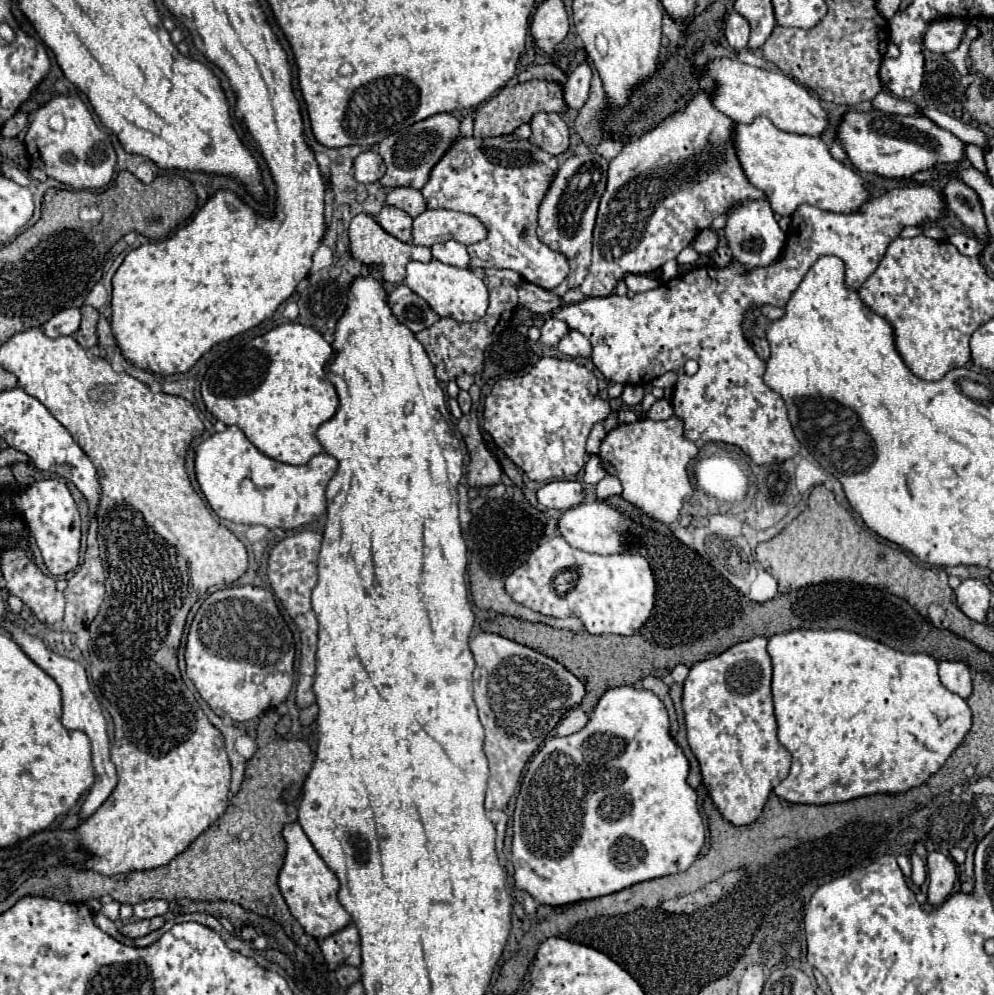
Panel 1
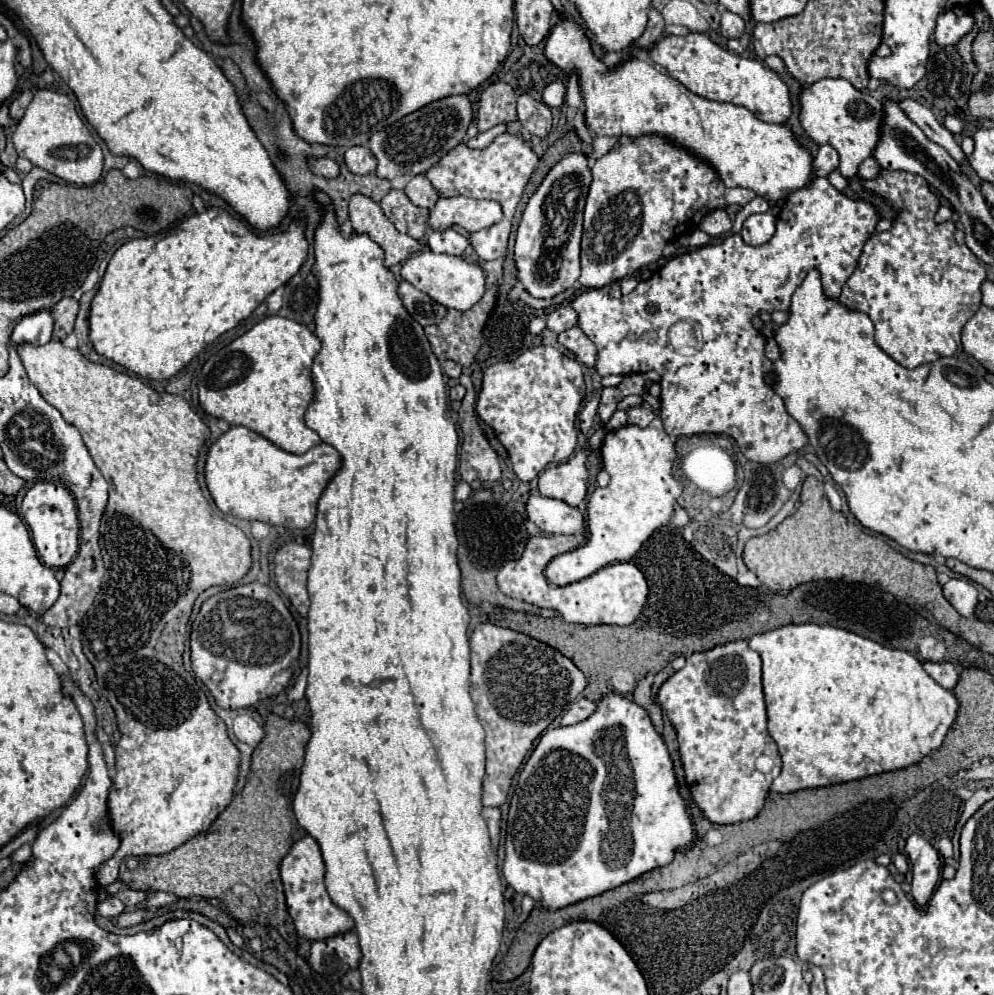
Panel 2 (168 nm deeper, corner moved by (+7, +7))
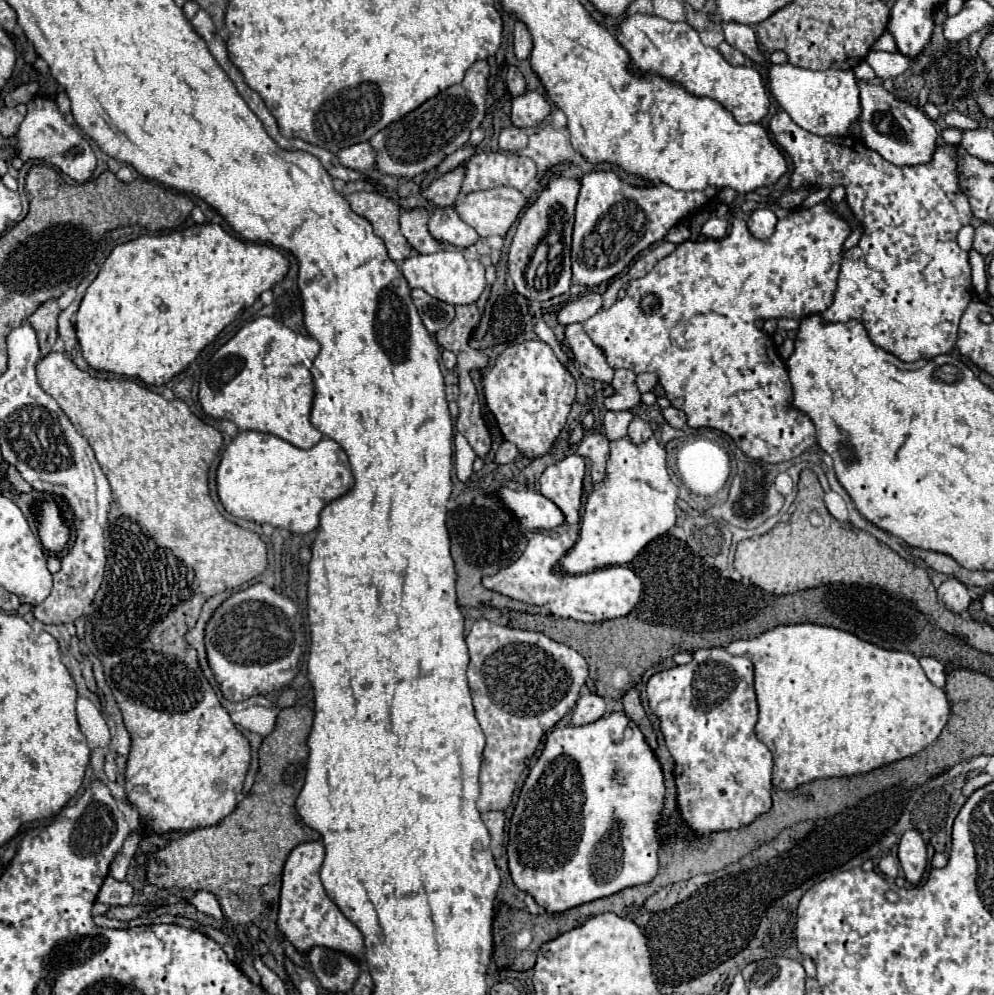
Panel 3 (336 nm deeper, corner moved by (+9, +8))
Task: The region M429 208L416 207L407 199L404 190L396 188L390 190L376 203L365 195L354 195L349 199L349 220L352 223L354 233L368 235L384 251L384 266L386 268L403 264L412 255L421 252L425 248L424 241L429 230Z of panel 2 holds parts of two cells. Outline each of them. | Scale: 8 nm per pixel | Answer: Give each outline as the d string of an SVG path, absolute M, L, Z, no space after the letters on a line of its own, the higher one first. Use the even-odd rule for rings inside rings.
M396 188L390 190L379 201L384 215L396 227L397 231L410 237L426 241L429 230L428 213L429 208L416 207L407 199L404 190Z
M357 194L349 199L349 220L355 234L368 235L381 247L385 253L383 262L386 268L403 264L425 248L421 240L398 232L379 203L365 195Z

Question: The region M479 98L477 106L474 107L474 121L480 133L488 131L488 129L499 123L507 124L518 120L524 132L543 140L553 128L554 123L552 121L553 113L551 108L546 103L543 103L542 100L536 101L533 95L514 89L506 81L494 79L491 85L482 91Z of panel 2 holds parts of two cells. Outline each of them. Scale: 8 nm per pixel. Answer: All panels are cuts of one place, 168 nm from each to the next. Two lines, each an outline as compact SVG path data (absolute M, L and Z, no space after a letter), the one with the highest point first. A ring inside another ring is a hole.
M500 79L482 91L477 106L474 107L474 121L480 133L488 131L499 123L517 120L517 101L521 91Z
M521 92L517 101L517 120L523 127L523 131L544 139L553 128L553 113L551 108L542 100L536 101L533 95Z

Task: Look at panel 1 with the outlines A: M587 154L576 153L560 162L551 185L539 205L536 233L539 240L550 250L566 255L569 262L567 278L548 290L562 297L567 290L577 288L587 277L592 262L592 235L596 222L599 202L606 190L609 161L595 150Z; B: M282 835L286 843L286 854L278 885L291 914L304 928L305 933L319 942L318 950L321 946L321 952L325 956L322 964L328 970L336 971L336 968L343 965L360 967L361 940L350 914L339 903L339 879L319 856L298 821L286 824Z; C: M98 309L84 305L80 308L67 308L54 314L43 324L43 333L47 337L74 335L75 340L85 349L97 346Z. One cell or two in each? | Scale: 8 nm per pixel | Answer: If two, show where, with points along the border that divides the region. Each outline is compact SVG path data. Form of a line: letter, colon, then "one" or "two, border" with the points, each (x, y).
A: one
B: two, border (352, 923), (348, 923), (339, 931), (324, 937), (319, 942)
C: two, border (80, 308), (79, 327), (74, 334)

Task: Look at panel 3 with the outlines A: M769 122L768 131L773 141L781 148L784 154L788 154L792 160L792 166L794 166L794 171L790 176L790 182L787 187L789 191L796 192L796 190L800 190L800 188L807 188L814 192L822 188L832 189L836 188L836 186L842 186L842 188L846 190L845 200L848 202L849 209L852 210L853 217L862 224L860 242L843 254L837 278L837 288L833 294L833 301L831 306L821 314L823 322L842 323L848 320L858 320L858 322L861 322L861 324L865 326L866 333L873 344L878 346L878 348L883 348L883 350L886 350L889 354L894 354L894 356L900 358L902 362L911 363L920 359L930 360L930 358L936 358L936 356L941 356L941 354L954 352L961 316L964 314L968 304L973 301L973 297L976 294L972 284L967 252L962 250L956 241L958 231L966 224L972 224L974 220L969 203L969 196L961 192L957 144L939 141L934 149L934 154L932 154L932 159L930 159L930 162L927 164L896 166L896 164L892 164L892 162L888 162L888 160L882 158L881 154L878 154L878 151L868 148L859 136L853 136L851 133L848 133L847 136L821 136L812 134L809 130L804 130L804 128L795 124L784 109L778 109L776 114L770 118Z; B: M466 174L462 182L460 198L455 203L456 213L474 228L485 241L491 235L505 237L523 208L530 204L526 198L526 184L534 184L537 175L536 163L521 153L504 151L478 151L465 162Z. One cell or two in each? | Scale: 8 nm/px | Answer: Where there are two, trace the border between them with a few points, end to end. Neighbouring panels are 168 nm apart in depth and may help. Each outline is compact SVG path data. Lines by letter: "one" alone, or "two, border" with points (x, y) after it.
A: one
B: two, border (525, 192), (513, 186), (497, 185), (488, 189), (462, 194)

